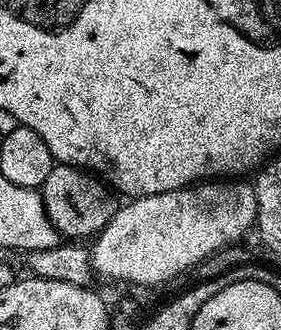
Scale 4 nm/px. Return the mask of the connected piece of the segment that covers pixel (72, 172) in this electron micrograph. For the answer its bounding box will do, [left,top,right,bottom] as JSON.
[39,164,118,242]

